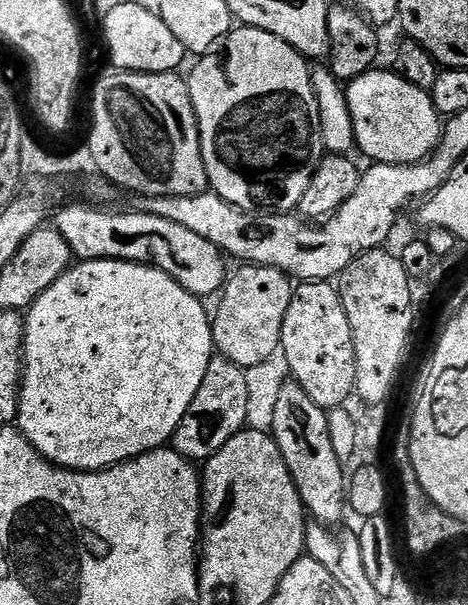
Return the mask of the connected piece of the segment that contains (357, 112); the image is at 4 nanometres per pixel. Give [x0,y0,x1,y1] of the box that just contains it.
[345,67,443,165]

